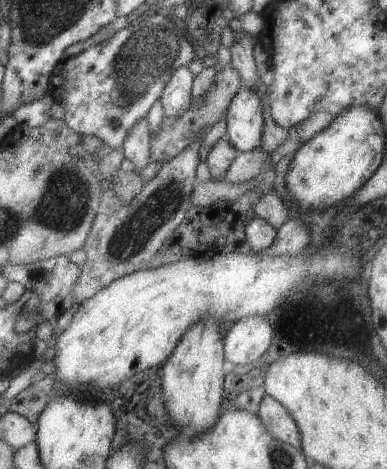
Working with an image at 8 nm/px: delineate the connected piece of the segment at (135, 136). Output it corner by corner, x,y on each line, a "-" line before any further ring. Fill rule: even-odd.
140,118
129,127
125,138
120,146
120,151
124,154
124,158
130,160
135,167
135,172
145,167
150,159
148,158
148,150
150,147
150,132
146,118

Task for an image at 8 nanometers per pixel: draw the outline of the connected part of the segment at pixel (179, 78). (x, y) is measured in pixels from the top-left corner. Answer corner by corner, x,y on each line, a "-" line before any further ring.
186,65
177,68
167,79
159,100
162,104
163,116
178,117
192,100
193,74

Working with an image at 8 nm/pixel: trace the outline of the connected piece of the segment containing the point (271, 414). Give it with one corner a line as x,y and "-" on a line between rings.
264,394
256,414
273,438
289,443
293,448
301,448
299,429
289,411
278,400

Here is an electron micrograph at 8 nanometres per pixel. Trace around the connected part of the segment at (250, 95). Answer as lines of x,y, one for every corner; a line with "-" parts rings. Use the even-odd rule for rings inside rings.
241,85
224,114
225,137
237,151
257,149
262,135
263,117
259,93

